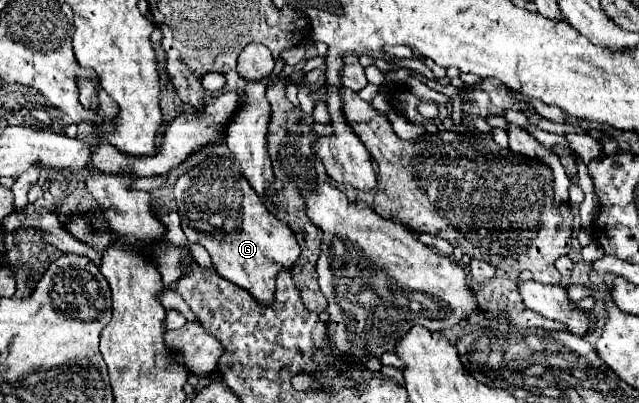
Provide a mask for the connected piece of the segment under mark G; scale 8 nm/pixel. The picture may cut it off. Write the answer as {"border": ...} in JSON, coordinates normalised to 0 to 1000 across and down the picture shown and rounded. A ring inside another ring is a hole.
{"border":[[[365,390],[324,395],[321,404],[308,409],[302,424],[296,424],[277,444],[274,499],[280,514],[280,533],[283,533],[283,563],[293,583],[293,593],[299,603],[318,608],[327,623],[336,672],[349,692],[362,697],[365,707],[374,707],[377,717],[390,722],[408,762],[421,762],[430,742],[430,692],[433,692],[437,672],[459,667],[459,658],[465,653],[465,643],[471,633],[471,613],[465,608],[462,578],[446,553],[430,543],[418,524],[418,514],[408,504],[402,479],[390,464],[387,444],[377,434],[374,404]]]}

